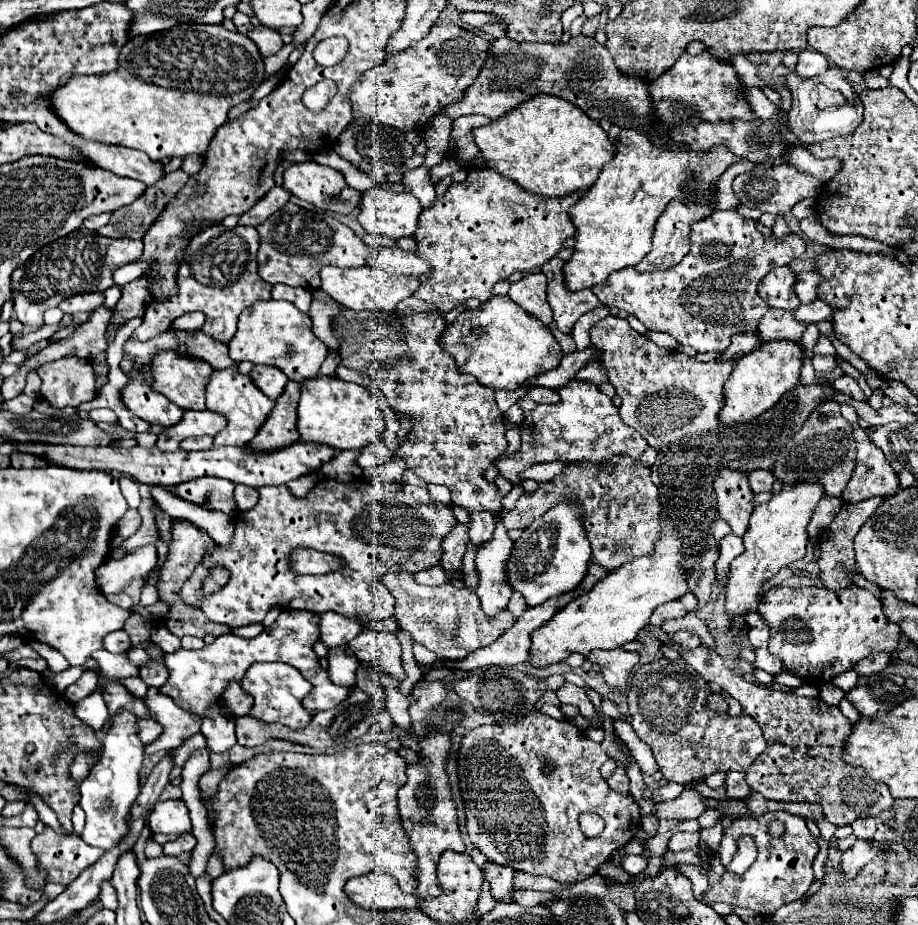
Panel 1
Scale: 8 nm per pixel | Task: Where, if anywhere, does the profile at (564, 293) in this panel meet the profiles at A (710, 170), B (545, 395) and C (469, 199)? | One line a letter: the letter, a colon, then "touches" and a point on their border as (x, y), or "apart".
A: touches (567, 284)
B: apart
C: touches (546, 261)

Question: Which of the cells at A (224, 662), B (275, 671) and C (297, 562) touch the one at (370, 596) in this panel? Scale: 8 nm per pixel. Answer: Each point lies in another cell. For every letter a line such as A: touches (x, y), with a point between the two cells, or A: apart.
A: touches (301, 609)
B: apart
C: touches (318, 550)

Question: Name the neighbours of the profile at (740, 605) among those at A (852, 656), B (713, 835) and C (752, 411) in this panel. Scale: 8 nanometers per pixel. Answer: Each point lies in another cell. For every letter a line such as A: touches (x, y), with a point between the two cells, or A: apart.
A: touches (758, 603)
B: apart
C: apart

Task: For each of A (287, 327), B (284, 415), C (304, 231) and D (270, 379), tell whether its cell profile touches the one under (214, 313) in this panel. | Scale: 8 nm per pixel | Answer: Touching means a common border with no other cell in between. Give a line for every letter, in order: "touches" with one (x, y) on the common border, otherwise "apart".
A: touches (243, 311)
B: apart
C: touches (257, 260)
D: apart

